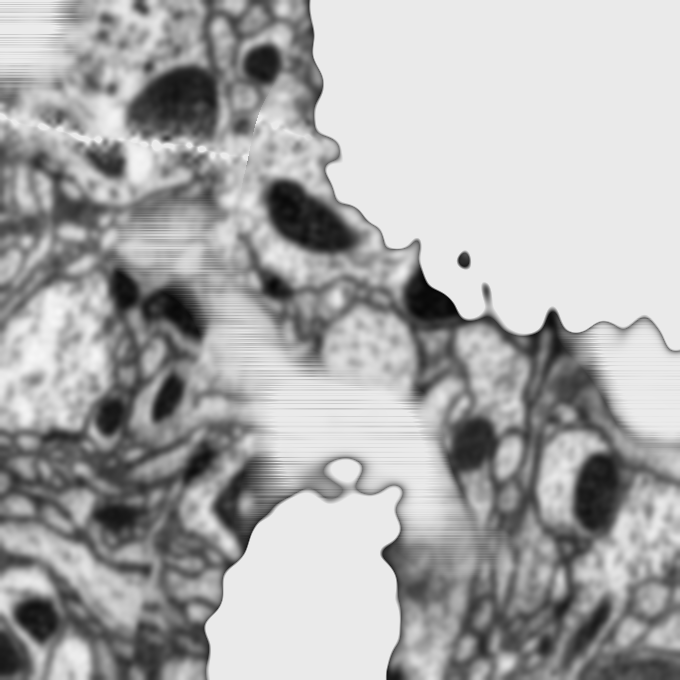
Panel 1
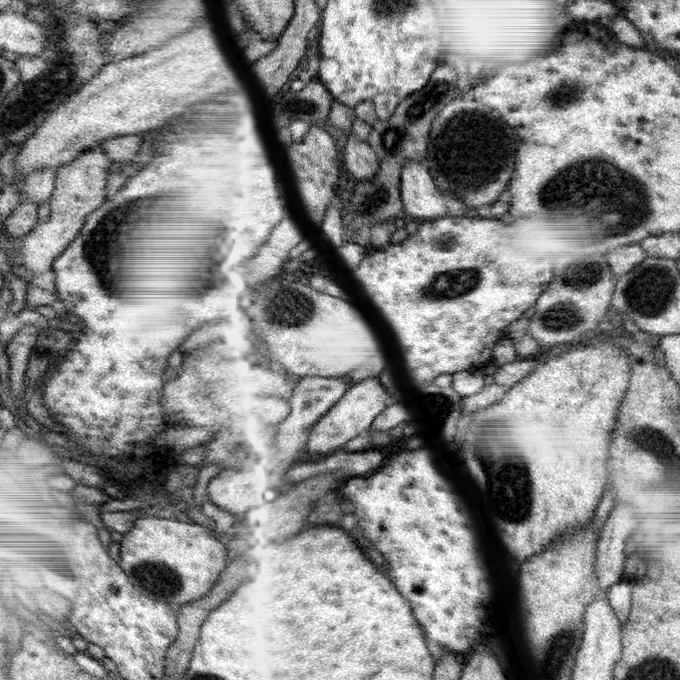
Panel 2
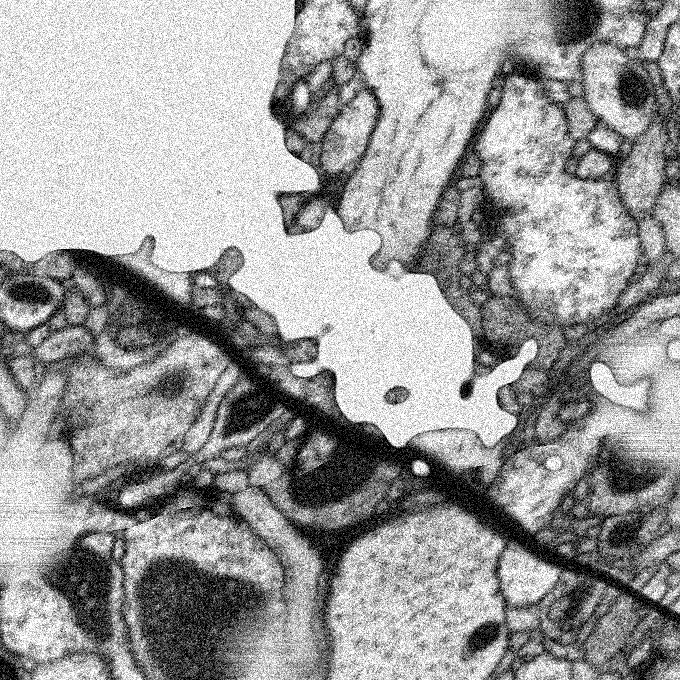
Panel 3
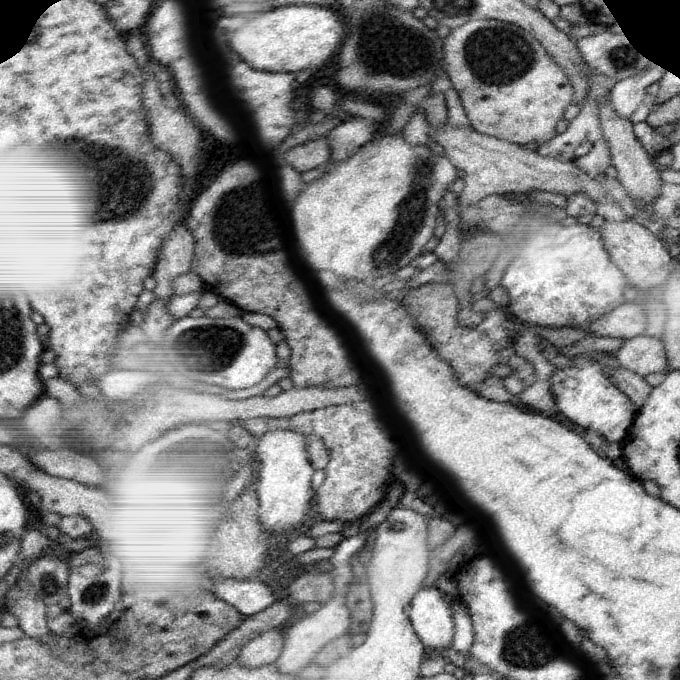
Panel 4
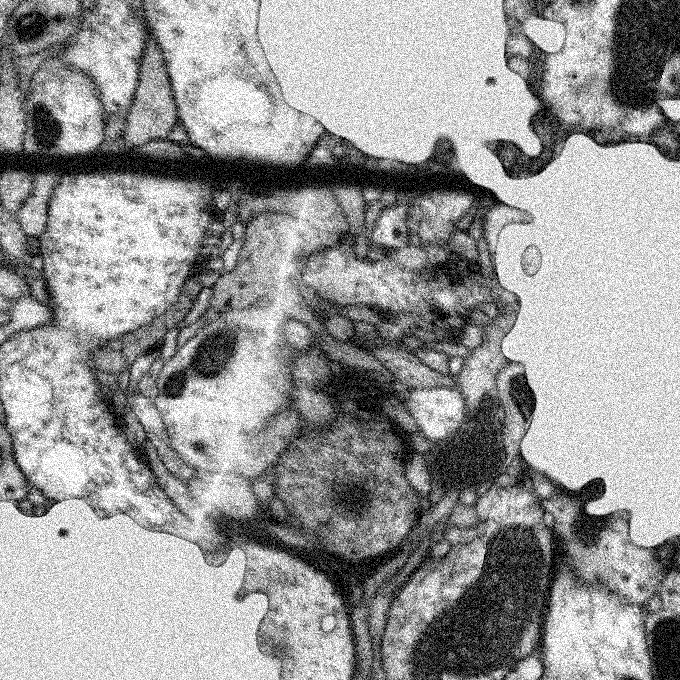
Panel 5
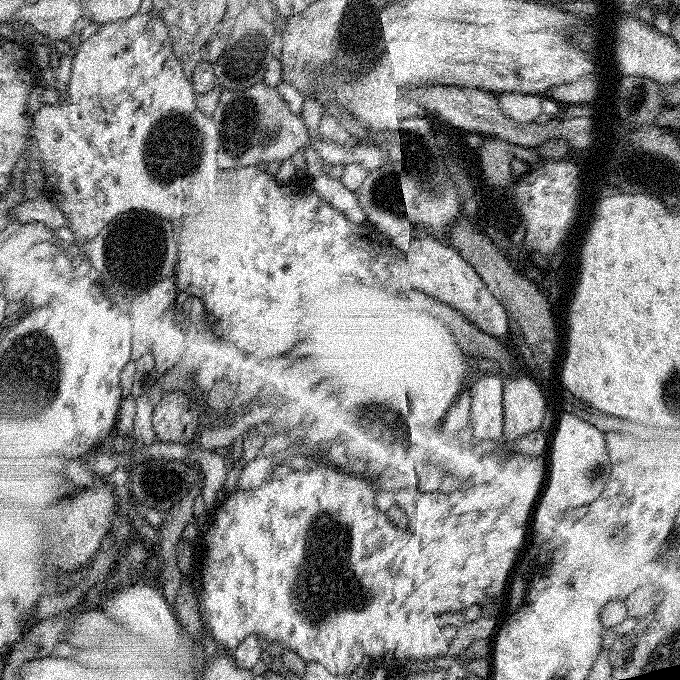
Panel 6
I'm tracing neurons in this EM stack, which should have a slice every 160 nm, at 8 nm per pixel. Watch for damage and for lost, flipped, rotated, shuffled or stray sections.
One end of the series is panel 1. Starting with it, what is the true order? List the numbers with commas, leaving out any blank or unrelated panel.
1, 2, 6, 5, 3, 4

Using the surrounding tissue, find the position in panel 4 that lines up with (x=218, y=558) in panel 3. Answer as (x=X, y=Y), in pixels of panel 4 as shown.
(x=113, y=237)

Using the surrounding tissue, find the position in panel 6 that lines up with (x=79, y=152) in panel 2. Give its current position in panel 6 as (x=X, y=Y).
(x=254, y=678)

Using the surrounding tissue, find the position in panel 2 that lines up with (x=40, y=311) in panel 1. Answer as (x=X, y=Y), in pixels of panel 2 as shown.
(x=406, y=12)

